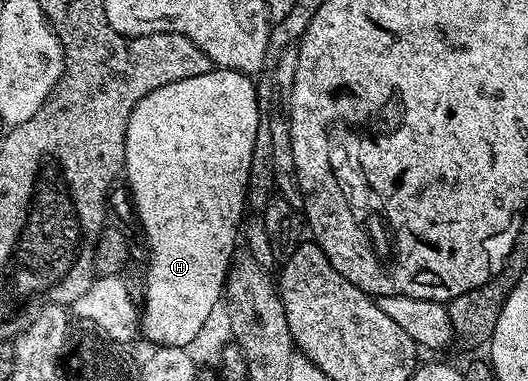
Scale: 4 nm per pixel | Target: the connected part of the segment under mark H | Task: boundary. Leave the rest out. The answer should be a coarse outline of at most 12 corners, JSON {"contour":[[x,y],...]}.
{"contour":[[215,67],[132,110],[140,332],[186,348],[247,211],[259,89]]}

